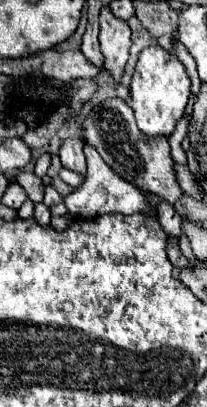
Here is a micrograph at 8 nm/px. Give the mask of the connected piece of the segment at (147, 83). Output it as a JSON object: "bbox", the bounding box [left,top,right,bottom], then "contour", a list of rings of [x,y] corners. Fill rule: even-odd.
{"bbox":[131,46,191,136],"contour":[[[149,46],[141,52],[131,80],[131,108],[135,112],[137,128],[149,136],[171,136],[177,122],[185,114],[185,106],[191,94],[191,80],[185,72],[185,66],[161,46]]]}

